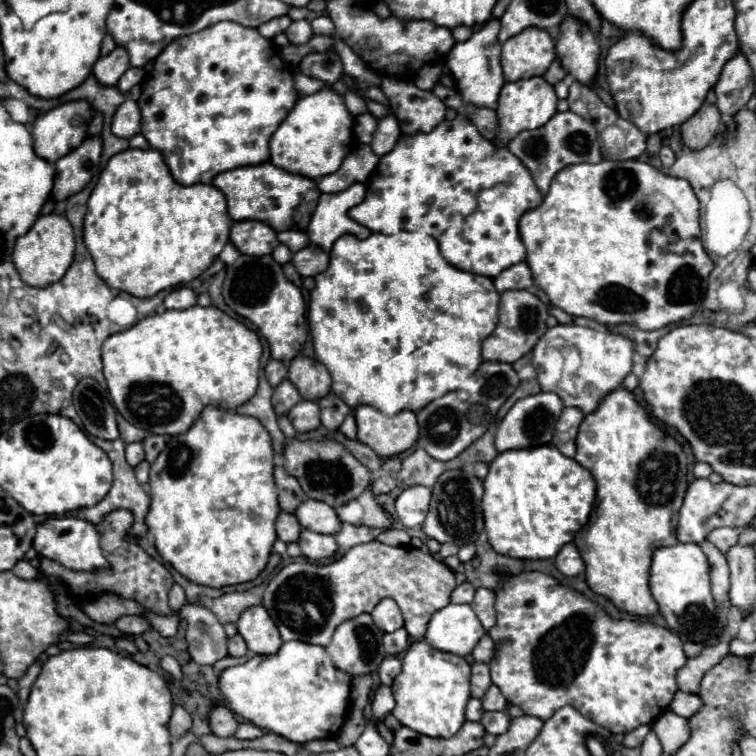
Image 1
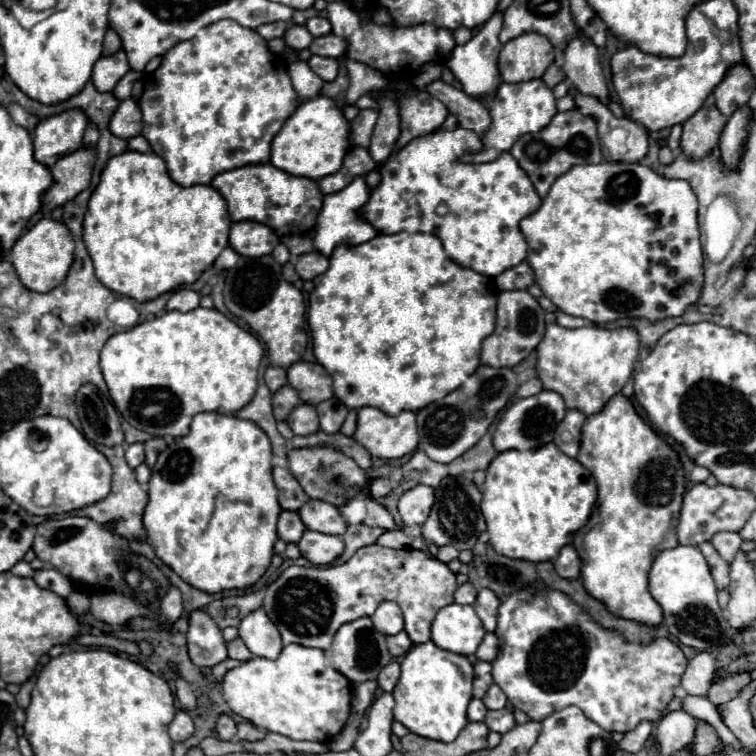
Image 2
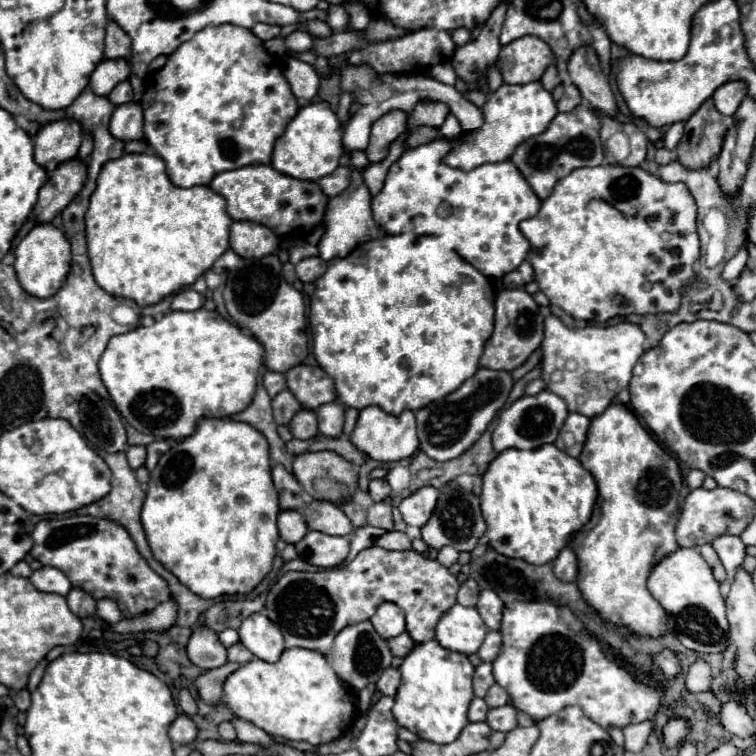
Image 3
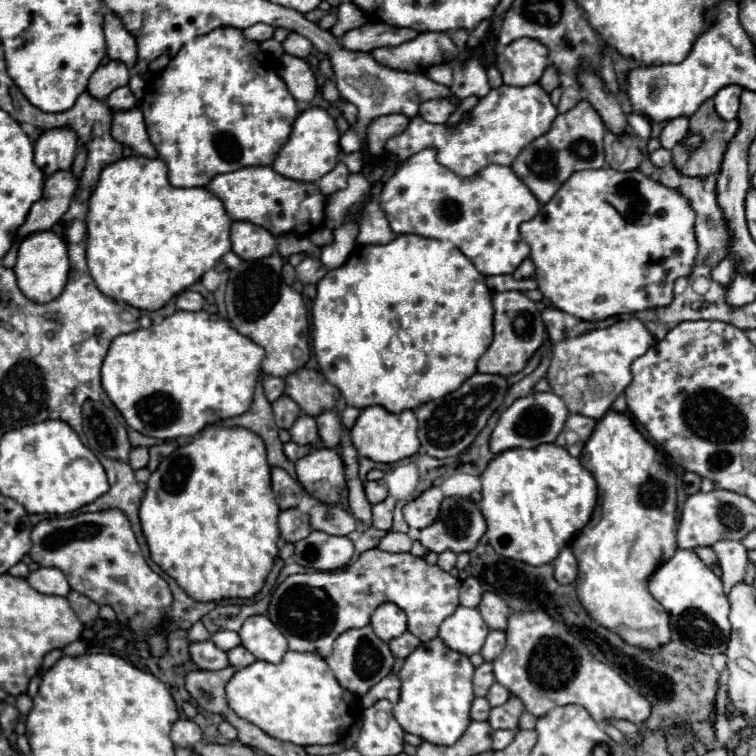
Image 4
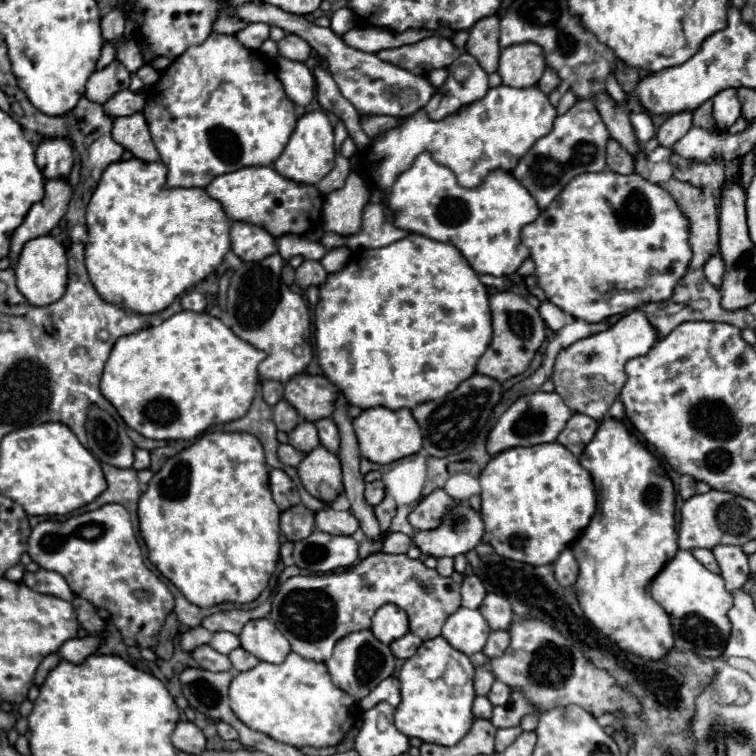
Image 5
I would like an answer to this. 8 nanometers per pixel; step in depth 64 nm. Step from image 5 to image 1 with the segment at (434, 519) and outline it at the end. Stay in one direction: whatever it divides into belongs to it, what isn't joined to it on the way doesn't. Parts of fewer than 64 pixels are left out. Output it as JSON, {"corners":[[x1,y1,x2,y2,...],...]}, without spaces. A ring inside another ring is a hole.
{"corners":[[410,486,402,490,402,494,396,500,396,512,400,522,406,528,420,526,426,520,430,498,432,498,432,490,426,486]]}

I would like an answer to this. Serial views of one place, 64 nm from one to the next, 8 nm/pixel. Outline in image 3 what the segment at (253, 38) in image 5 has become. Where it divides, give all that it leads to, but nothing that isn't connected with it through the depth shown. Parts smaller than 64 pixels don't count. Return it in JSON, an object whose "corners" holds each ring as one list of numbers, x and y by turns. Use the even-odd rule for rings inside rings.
{"corners":[[256,24,252,28,252,32,260,38,260,40,270,40,276,38,280,34,280,26,270,26,270,24]]}

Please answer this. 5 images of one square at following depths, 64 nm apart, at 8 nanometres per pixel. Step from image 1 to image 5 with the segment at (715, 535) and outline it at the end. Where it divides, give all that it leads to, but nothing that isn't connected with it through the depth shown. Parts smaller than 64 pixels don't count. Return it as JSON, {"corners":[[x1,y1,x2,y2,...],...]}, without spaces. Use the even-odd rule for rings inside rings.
{"corners":[[716,546,712,552,718,560,720,574,726,580,726,590,740,590,750,574,748,556,742,552,740,546]]}

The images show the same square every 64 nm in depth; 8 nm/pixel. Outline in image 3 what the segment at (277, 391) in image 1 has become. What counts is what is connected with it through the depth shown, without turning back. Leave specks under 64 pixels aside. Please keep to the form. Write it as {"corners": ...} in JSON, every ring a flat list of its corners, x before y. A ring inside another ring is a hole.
{"corners":[[288,390,280,392,280,394,272,400,272,408,274,408,274,420,276,420,276,424,280,424,280,426,288,426,290,420,294,418,294,414,302,410,300,402,296,402,296,398,294,398]]}

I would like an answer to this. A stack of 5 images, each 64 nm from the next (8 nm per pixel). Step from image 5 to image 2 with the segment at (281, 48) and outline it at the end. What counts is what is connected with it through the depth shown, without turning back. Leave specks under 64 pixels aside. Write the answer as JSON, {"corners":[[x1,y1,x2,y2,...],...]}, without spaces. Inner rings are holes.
{"corners":[[290,26,288,30,286,30,286,34,284,34,284,42,286,42,286,46,290,46,292,50,304,50,304,48,308,48,310,46,310,42,312,42,312,34,304,28,304,26]]}

